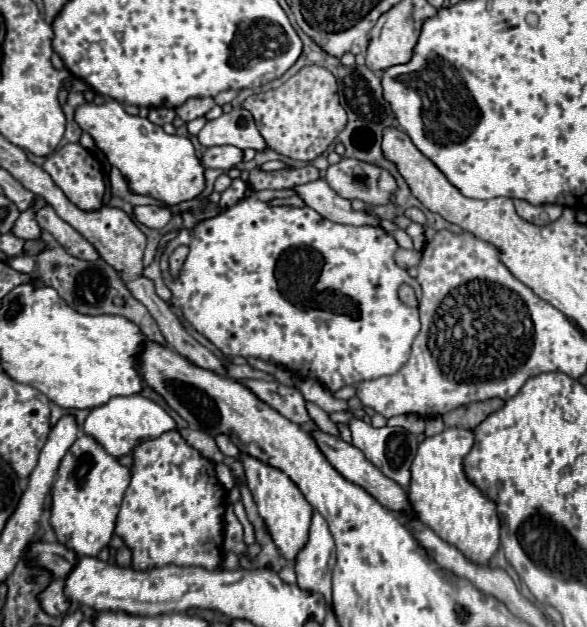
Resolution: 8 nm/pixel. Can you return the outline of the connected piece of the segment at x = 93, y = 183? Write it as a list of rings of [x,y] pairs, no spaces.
[[[66,144],[62,146],[58,152],[54,152],[52,156],[48,156],[48,160],[42,166],[52,180],[62,188],[62,192],[82,210],[98,210],[98,206],[102,206],[102,196],[104,196],[104,178],[100,172],[100,164],[98,160],[80,144]]]

